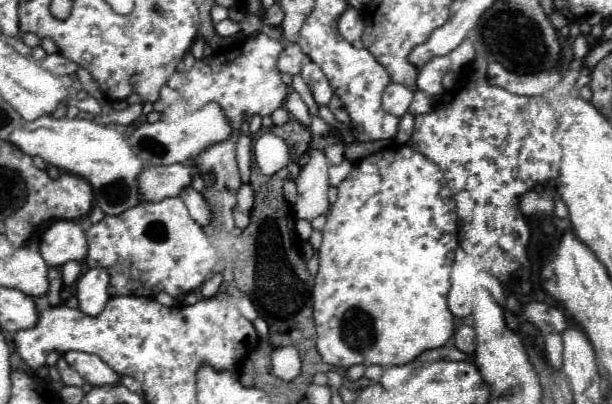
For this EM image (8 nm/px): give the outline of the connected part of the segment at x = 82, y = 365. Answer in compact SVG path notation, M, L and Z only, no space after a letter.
M67 352L63 356L67 364L77 370L89 384L93 386L105 386L105 384L117 384L119 376L97 356L85 354L85 352Z

